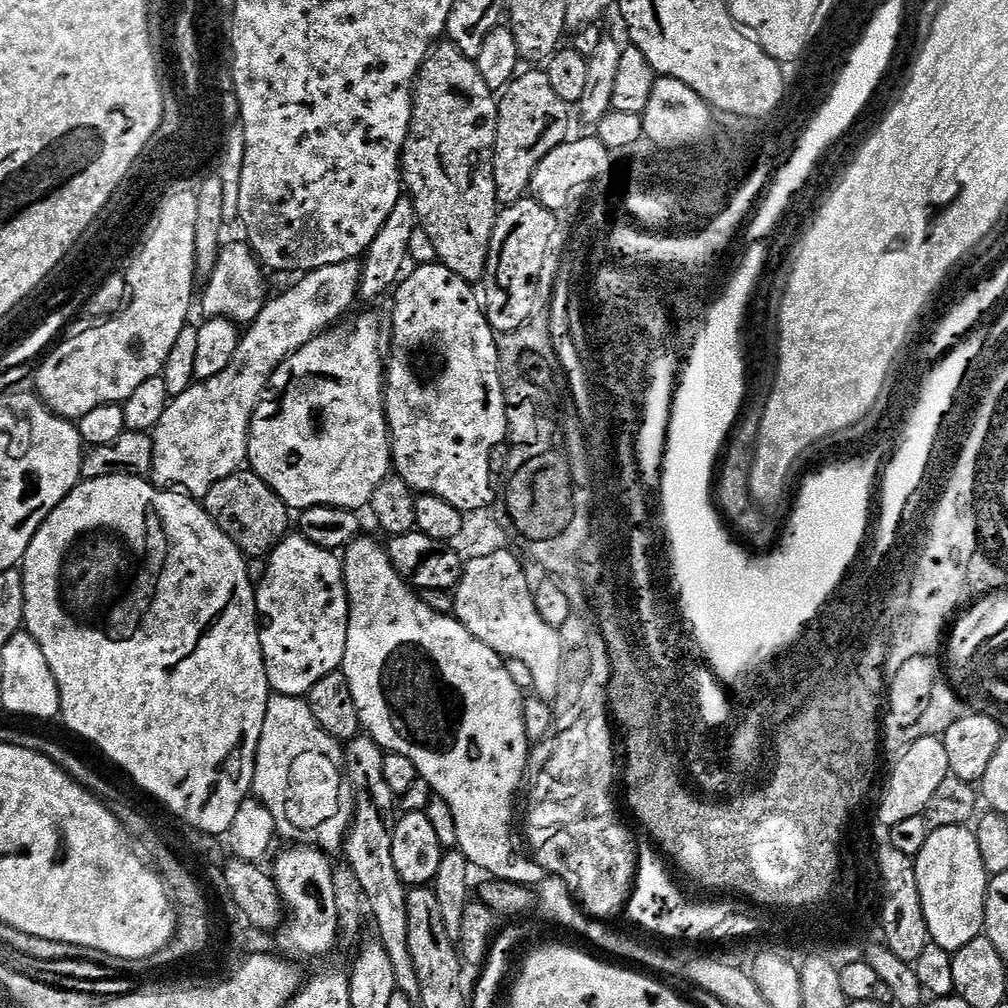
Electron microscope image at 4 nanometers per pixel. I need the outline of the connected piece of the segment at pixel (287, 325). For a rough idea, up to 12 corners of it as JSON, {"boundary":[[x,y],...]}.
{"boundary":[[363,263],[303,273],[217,377],[169,399],[157,488],[245,467],[274,370],[357,303]]}

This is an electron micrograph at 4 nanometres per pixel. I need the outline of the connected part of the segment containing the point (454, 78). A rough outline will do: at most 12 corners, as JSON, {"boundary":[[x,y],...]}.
{"boundary":[[437,43],[402,184],[437,261],[485,279],[497,93]]}

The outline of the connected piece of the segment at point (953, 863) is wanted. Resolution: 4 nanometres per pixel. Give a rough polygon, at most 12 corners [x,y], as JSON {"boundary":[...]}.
{"boundary":[[933,828],[914,859],[931,943],[984,930],[990,877],[976,833]]}

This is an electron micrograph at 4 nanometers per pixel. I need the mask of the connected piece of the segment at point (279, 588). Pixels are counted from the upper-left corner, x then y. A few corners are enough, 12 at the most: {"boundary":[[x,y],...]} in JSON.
{"boundary":[[289,534],[256,614],[268,687],[307,697],[341,671],[344,561]]}

